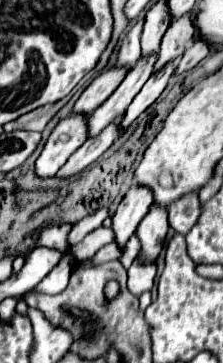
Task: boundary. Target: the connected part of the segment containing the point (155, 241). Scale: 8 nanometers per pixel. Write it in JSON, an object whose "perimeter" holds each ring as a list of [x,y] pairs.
{"perimeter":[[[154,203],[150,207],[148,215],[140,221],[136,233],[138,233],[140,243],[142,243],[140,255],[146,261],[154,261],[160,255],[162,243],[164,243],[166,233],[168,233],[168,211]]]}

